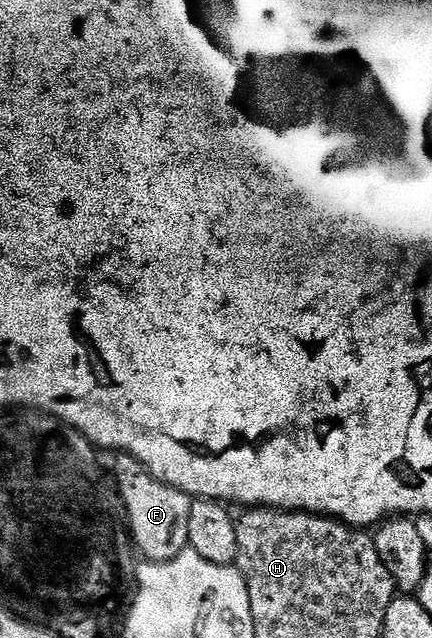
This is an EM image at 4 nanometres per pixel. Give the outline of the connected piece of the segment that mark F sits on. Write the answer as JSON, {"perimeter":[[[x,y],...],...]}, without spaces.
{"perimeter":[[[121,457],[111,467],[111,478],[123,515],[129,518],[129,531],[133,534],[133,543],[145,554],[151,563],[170,563],[179,557],[189,545],[187,529],[191,522],[192,498],[186,497],[158,482],[144,467],[128,458]]]}

